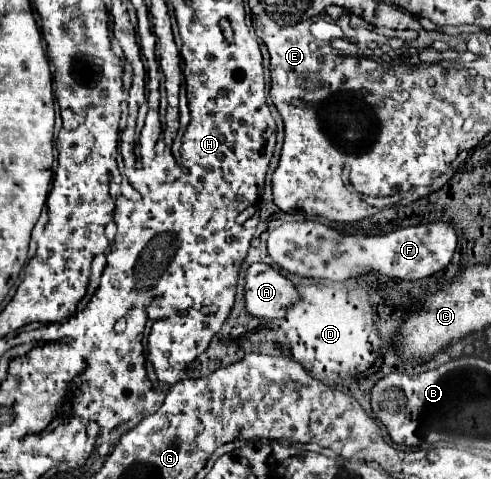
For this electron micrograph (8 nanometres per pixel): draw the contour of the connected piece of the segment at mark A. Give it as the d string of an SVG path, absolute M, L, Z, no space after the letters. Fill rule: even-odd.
M252 264L244 284L246 312L254 318L282 318L286 308L298 300L290 280L268 264Z

